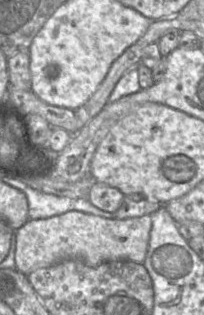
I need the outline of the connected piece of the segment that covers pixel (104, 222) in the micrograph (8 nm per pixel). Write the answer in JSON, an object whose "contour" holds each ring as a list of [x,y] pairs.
{"contour":[[[72,210],[46,219],[29,219],[16,231],[16,270],[28,276],[33,271],[65,260],[80,260],[90,267],[110,261],[143,263],[149,246],[151,215],[107,219]]]}

